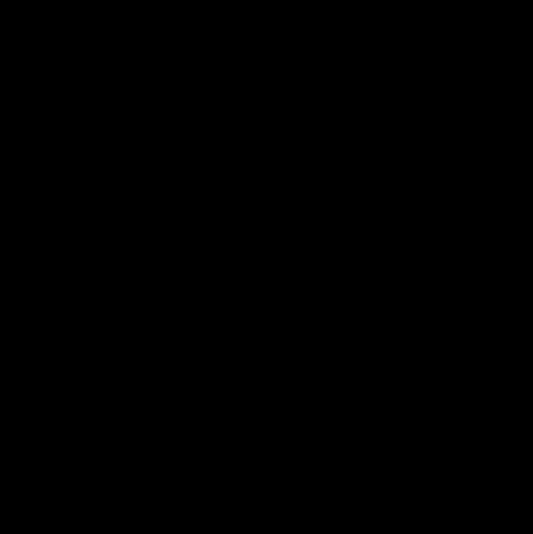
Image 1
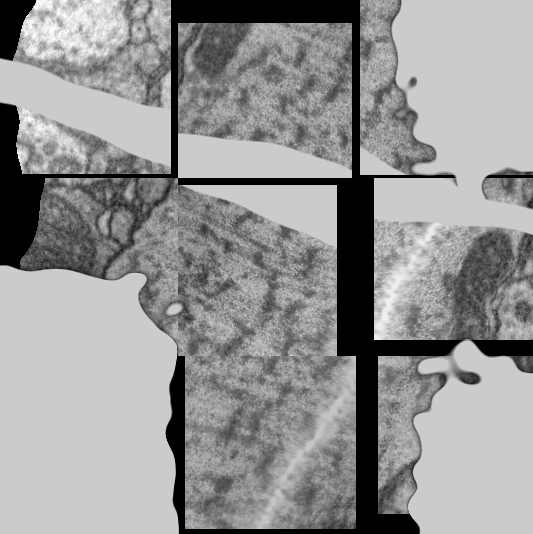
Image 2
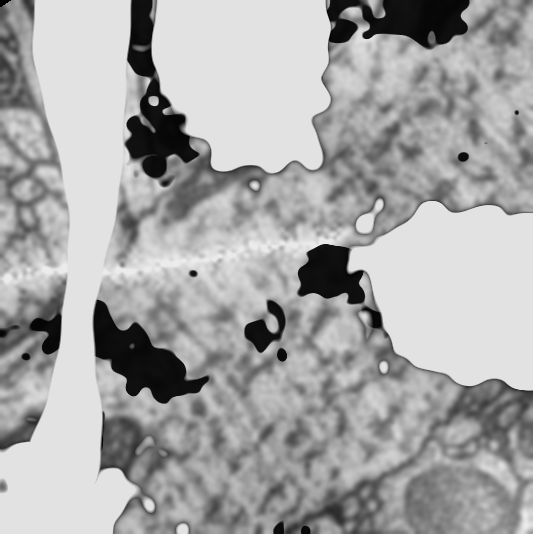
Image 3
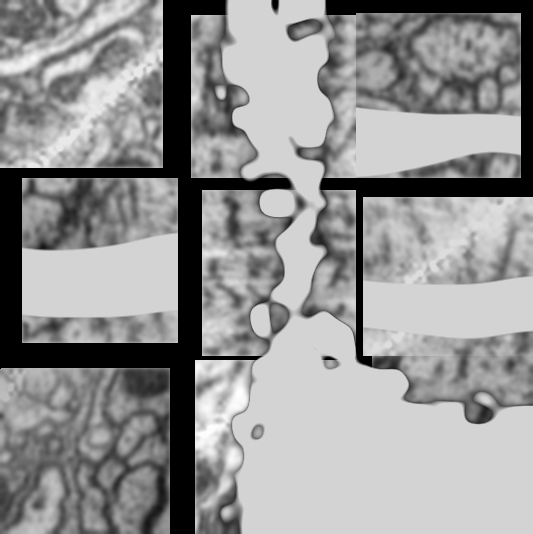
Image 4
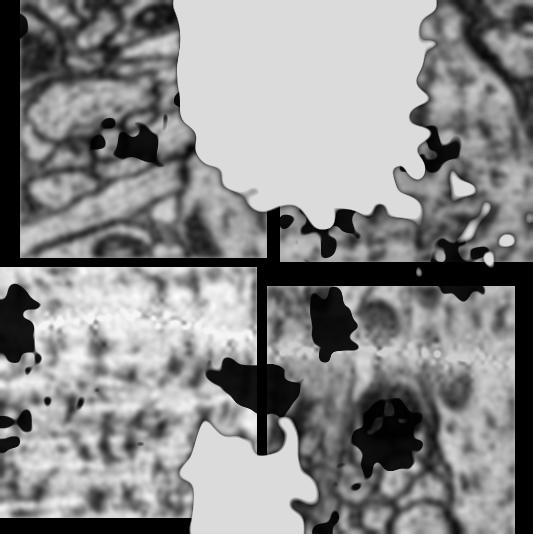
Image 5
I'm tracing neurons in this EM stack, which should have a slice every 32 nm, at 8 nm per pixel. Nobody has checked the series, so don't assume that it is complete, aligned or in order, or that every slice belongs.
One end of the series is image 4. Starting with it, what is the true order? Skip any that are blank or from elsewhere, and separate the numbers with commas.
4, 5, 3, 2

